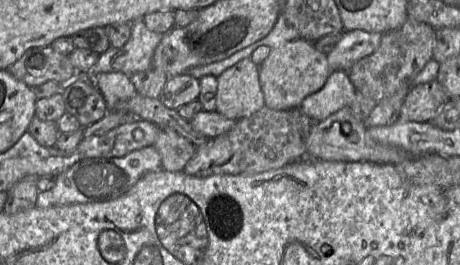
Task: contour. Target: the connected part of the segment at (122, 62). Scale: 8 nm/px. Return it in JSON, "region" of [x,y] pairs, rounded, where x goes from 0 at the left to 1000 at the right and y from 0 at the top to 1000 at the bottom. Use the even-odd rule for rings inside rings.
{"region":[[[311,68],[285,91],[285,132],[272,170],[259,181],[239,174],[217,204],[213,230],[189,272],[189,287],[209,287],[228,272],[265,272],[285,287],[296,272],[330,257],[330,219],[337,181],[354,128],[326,117]]]}

